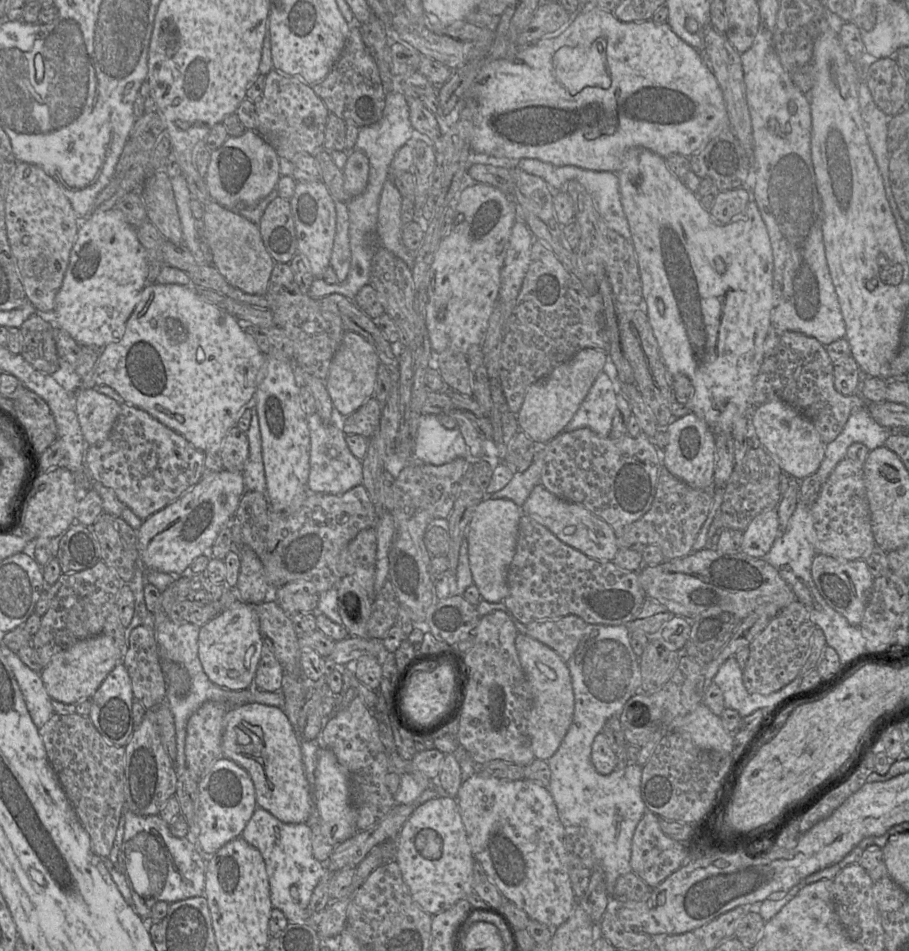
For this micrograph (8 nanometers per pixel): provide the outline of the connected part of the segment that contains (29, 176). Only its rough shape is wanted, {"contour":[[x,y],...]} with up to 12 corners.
{"contour":[[18,162],[7,237],[27,300],[53,313],[80,226],[59,184]]}

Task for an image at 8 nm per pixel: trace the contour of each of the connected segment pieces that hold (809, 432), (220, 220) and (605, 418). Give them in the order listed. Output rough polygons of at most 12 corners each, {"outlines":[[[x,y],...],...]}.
{"outlines":[[[780,399],[752,409],[759,444],[789,477],[817,472],[826,444]],[[214,200],[199,224],[212,265],[265,295],[275,261],[259,227]],[[602,371],[564,431],[607,437],[616,381]]]}

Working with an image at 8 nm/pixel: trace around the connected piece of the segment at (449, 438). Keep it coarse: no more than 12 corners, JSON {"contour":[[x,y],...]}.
{"contour":[[421,414],[412,448],[418,463],[472,462],[456,427]]}

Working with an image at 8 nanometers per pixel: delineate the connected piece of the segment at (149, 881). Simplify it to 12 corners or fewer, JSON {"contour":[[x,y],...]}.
{"contour":[[127,810],[126,903],[148,922],[157,902],[204,895],[206,860],[158,814]]}

